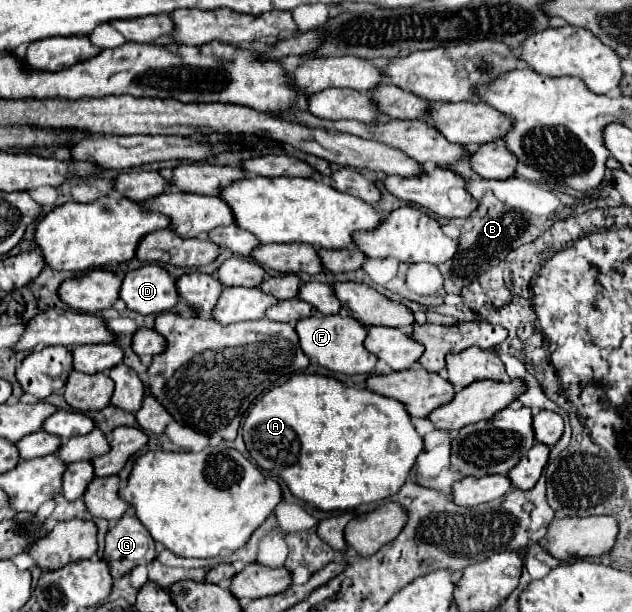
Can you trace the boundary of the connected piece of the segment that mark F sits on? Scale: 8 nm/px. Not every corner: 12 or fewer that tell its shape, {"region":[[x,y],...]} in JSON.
{"region":[[352,316],[302,318],[300,348],[326,370],[372,372],[364,326]]}

